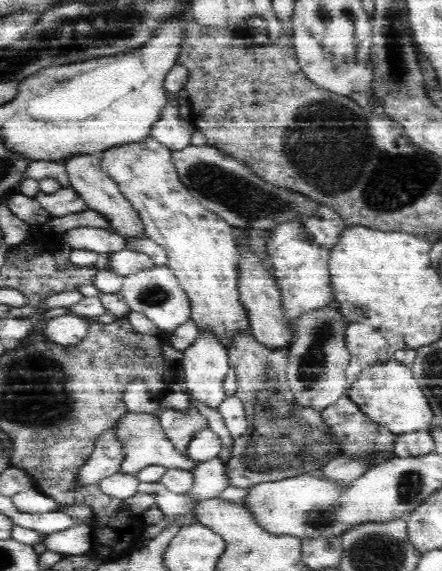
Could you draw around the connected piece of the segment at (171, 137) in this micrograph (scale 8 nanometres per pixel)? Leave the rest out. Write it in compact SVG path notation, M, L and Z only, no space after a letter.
M168 92L167 108L164 109L163 116L151 128L151 137L171 150L178 151L190 145L190 138L195 131L194 125L188 120L180 117L178 102L179 94Z

